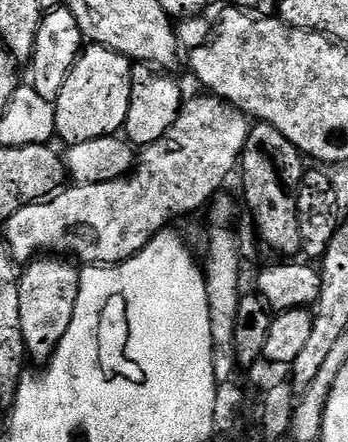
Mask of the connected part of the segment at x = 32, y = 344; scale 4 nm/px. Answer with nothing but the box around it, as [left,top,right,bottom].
[18,257,80,365]

